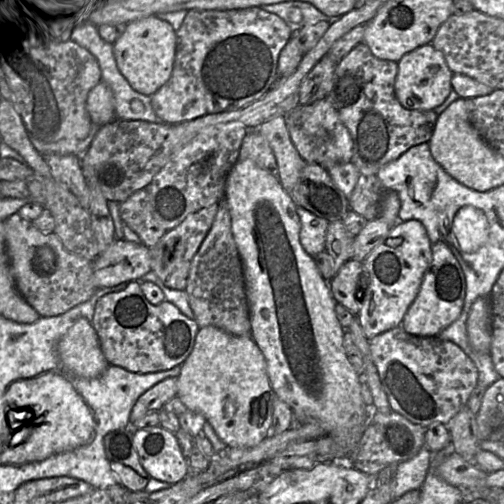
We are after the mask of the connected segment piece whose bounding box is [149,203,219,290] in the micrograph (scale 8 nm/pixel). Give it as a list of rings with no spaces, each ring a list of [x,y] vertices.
[[[219,203],[200,209],[188,216],[180,225],[169,230],[150,249],[151,271],[170,289],[185,290],[192,259],[209,233],[214,222]]]

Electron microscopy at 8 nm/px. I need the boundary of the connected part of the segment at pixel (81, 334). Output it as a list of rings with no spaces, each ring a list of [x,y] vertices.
[[[84,317],[68,329],[56,351],[62,367],[81,378],[100,377],[109,366],[92,322]]]

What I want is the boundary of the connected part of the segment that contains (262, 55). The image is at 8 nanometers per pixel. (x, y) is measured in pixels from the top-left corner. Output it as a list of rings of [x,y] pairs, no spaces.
[[[261,7],[188,11],[176,31],[172,74],[151,96],[153,111],[165,124],[180,124],[258,101],[273,87],[280,52],[292,35],[279,16]]]

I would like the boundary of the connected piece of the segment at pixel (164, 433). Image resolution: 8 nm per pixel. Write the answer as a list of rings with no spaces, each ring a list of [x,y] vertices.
[[[161,426],[134,429],[133,442],[141,465],[152,478],[174,485],[190,474],[188,459],[184,457],[175,434],[167,429]]]

